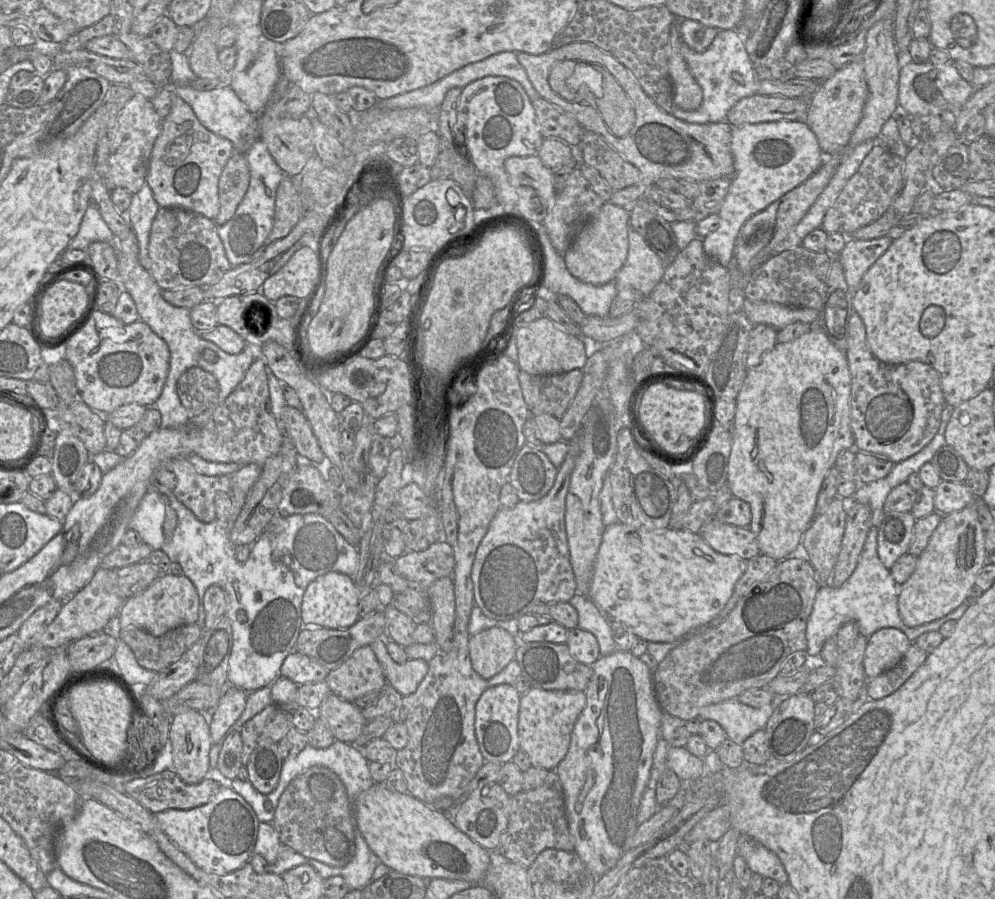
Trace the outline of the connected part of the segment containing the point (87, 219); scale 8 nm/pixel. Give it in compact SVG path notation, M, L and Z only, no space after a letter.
M90 203L76 236L68 244L67 249L87 250L93 242L113 244L117 250L117 237L104 221L98 207Z

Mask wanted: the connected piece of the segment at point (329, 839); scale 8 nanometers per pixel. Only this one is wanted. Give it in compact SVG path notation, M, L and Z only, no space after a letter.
M312 766L289 783L279 798L272 825L282 844L329 866L344 867L355 855L346 788L337 774L326 767Z

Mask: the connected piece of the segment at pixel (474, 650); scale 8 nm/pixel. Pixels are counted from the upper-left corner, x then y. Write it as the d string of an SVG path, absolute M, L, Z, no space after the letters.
M501 627L483 630L469 638L471 666L488 681L515 659L518 646L518 639Z

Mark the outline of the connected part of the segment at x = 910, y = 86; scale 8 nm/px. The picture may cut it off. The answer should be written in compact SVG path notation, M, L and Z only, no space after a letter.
M911 62L900 69L898 104L910 117L928 117L943 110L958 112L975 91L953 63L933 64Z

